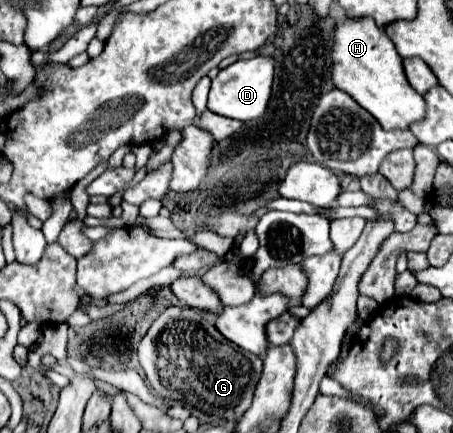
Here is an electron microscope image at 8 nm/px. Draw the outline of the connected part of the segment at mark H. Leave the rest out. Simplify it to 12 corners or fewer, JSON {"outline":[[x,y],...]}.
{"outline":[[372,18],[340,22],[334,86],[384,130],[408,130],[426,100]]}

